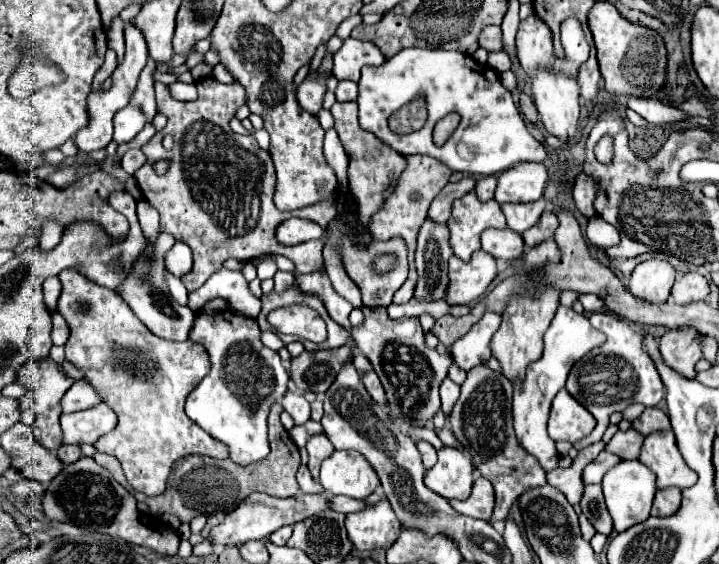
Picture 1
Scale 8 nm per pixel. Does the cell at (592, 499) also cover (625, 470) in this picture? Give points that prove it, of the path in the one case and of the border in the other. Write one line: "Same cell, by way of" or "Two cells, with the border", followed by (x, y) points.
Two cells, with the border (601, 484), (603, 494), (605, 497), (606, 507), (608, 508), (608, 511), (610, 512), (613, 521), (613, 529)

